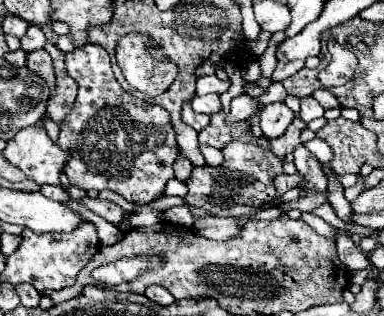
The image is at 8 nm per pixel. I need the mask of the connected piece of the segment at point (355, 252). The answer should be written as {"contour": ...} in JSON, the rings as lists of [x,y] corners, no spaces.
{"contour":[[[336,230],[338,232],[338,238],[336,238],[336,248],[338,248],[338,258],[340,262],[350,270],[350,272],[356,272],[356,270],[362,270],[362,268],[368,268],[368,256],[362,254],[362,250],[352,242],[352,238],[342,232],[342,230]]]}

